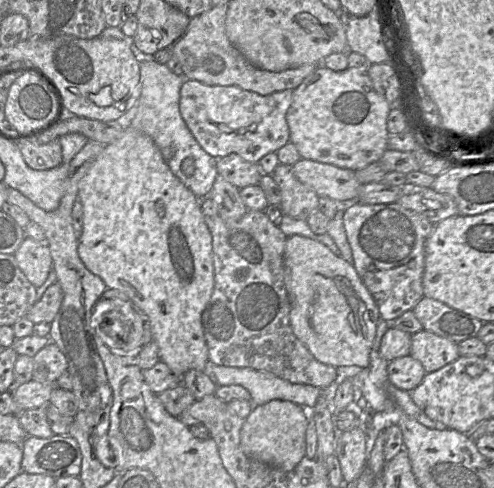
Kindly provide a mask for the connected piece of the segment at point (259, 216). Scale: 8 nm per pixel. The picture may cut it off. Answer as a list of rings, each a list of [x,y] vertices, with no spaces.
[[[201,199],[200,207],[212,236],[214,268],[213,292],[202,313],[208,360],[267,371],[295,384],[328,387],[337,377],[337,368],[316,360],[290,326],[283,267],[288,237],[263,211],[249,210],[237,221],[225,221],[211,199]]]

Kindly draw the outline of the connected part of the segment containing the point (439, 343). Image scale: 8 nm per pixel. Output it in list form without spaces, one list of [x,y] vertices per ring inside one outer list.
[[[422,329],[411,335],[410,355],[430,373],[460,357],[458,344]]]

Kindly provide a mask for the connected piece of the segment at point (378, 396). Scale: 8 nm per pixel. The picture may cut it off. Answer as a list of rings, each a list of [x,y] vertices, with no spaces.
[[[380,318],[377,326],[376,336],[370,351],[370,364],[363,368],[356,376],[351,378],[354,387],[354,395],[363,396],[366,399],[367,407],[373,412],[390,415],[390,422],[396,425],[401,414],[406,414],[410,418],[416,420],[423,426],[429,429],[444,430],[447,427],[441,422],[432,421],[412,400],[410,392],[406,392],[395,387],[388,378],[388,361],[385,360],[379,353],[380,343],[383,335],[391,328],[391,322]]]

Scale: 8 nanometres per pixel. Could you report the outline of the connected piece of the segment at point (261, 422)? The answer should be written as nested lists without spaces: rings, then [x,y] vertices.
[[[271,400],[254,406],[244,419],[240,432],[242,451],[249,457],[283,471],[294,469],[306,453],[306,429],[309,412],[291,401]]]

